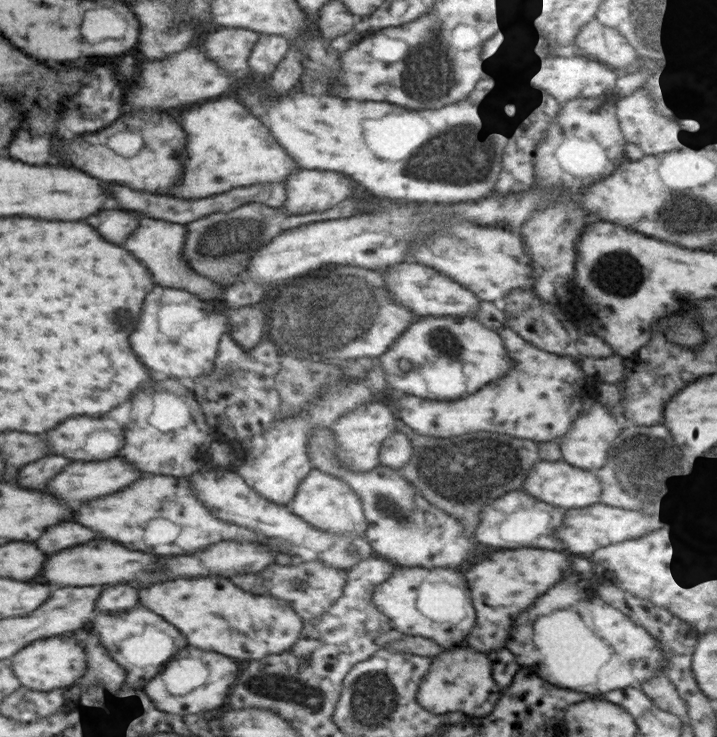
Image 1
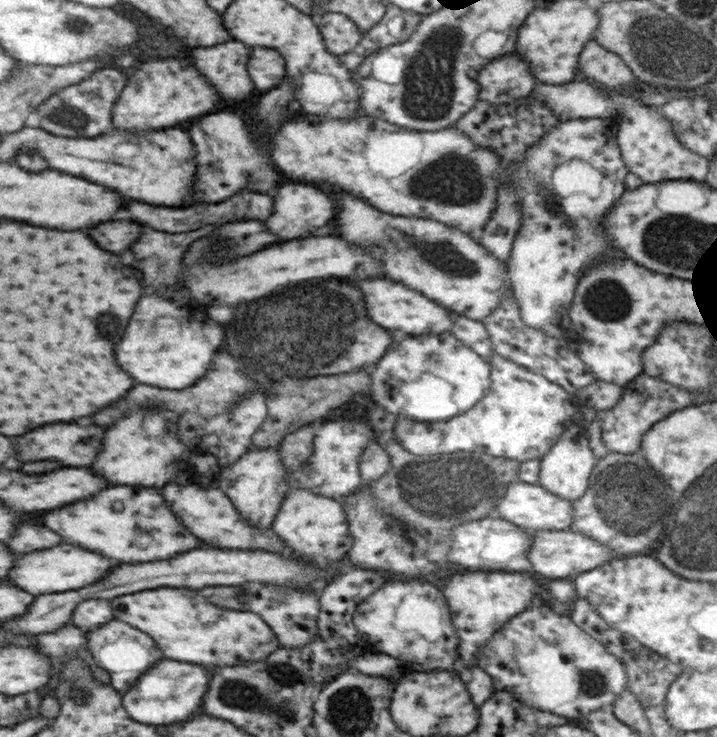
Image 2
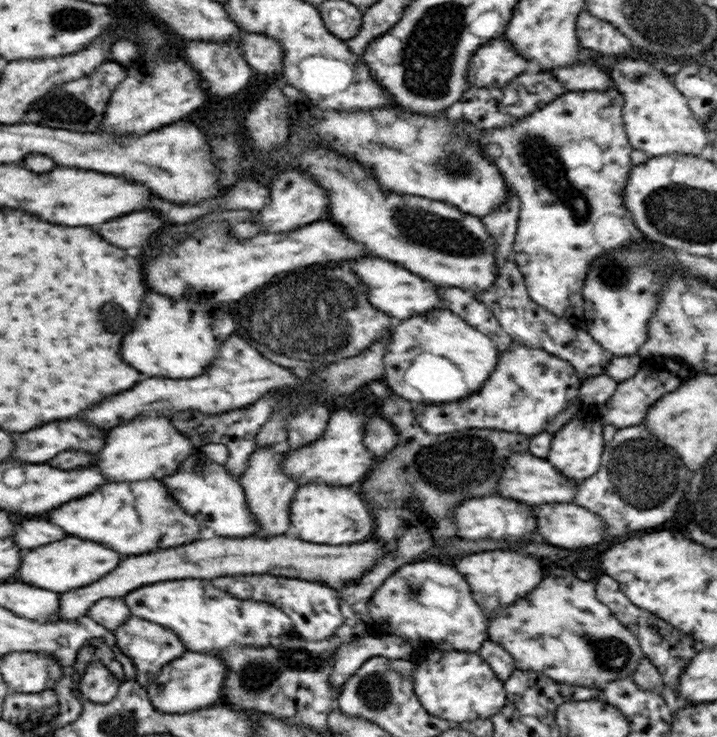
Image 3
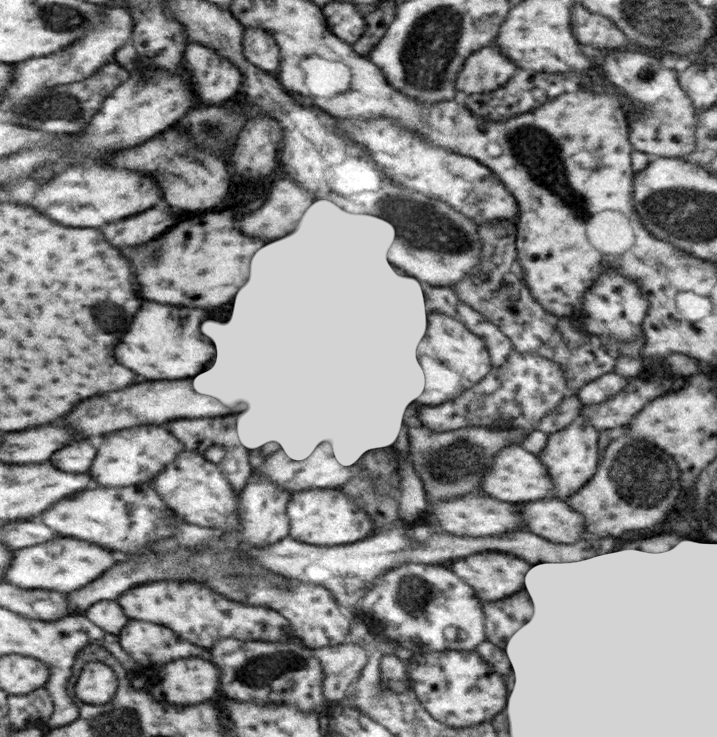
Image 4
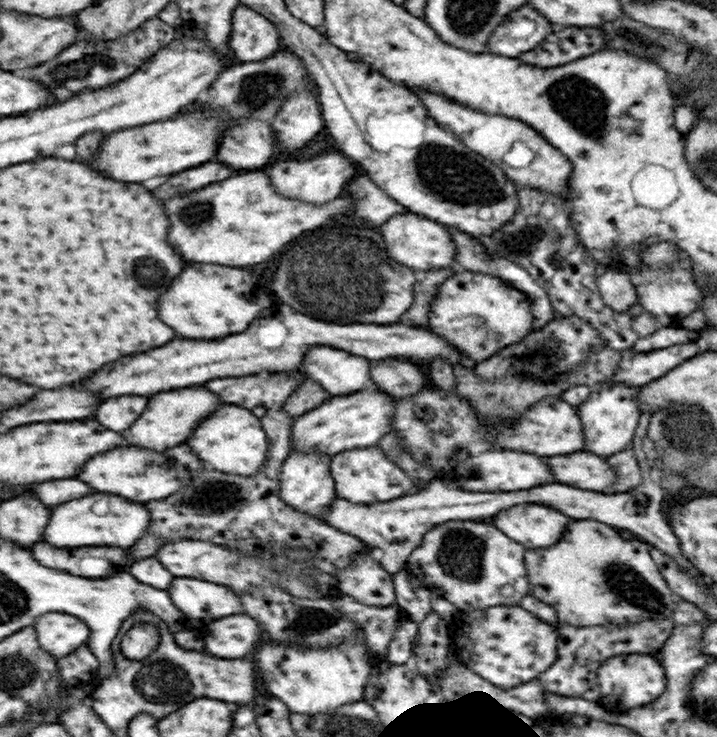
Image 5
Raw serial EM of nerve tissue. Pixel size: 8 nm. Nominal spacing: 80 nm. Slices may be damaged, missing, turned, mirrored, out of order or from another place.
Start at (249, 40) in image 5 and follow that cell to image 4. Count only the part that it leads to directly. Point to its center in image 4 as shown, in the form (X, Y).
(217, 79)

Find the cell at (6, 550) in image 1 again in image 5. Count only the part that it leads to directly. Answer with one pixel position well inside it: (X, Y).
(24, 522)

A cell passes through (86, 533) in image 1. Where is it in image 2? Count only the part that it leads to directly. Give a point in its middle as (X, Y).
(31, 537)

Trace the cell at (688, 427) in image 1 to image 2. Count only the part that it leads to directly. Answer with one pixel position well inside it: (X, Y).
(681, 448)

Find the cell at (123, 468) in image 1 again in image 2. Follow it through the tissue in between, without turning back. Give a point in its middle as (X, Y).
(28, 494)

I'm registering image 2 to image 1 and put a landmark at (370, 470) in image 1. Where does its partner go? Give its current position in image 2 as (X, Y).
(354, 487)

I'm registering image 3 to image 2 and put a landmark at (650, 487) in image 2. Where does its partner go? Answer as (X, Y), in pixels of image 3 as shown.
(665, 459)

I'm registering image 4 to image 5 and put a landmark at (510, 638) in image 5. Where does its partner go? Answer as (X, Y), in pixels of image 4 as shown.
(463, 683)

